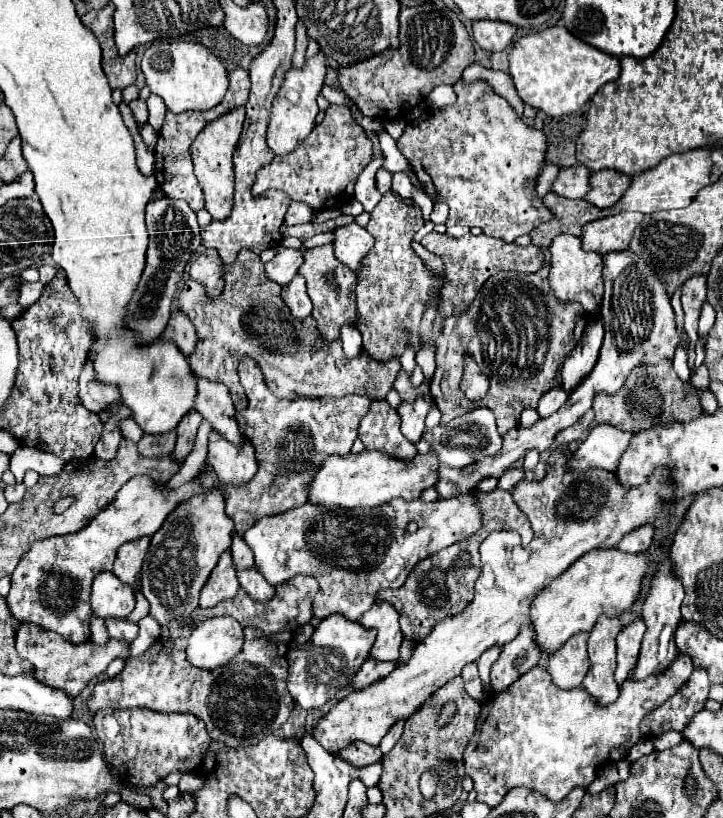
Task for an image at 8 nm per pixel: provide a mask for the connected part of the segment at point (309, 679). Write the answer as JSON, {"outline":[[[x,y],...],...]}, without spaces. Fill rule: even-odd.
{"outline":[[[331,614],[329,618],[321,620],[311,640],[299,648],[291,648],[287,654],[289,660],[287,688],[295,698],[295,702],[299,702],[299,706],[305,710],[325,706],[341,688],[349,686],[355,672],[369,658],[369,650],[373,642],[375,642],[373,630],[365,630],[361,624],[349,622],[339,614]],[[333,654],[337,654],[341,660],[331,662]]]}

